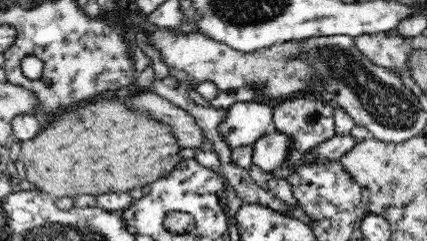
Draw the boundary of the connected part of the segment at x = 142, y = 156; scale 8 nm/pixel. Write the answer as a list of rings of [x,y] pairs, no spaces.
[[[97,100],[97,104],[89,104],[77,112],[69,110],[69,114],[63,114],[62,111],[60,115],[41,134],[21,141],[18,155],[24,164],[25,180],[55,200],[64,197],[74,199],[79,195],[97,198],[103,194],[129,193],[155,183],[163,174],[170,173],[181,160],[180,146],[170,127],[125,106],[121,100]]]

